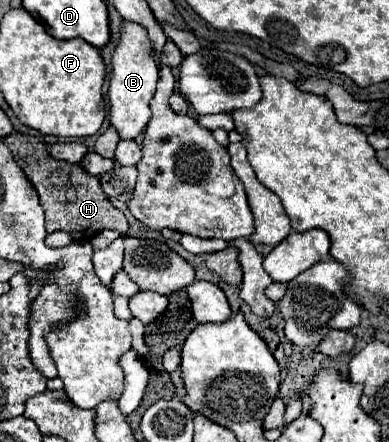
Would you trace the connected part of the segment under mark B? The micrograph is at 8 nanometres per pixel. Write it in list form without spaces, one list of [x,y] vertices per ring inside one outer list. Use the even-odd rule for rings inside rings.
[[[124,23],[122,39],[112,55],[112,79],[108,89],[110,99],[110,123],[118,131],[120,139],[136,139],[144,127],[148,125],[152,113],[150,113],[150,99],[156,91],[158,81],[158,63],[154,57],[152,43],[146,35],[146,29],[138,23]]]

